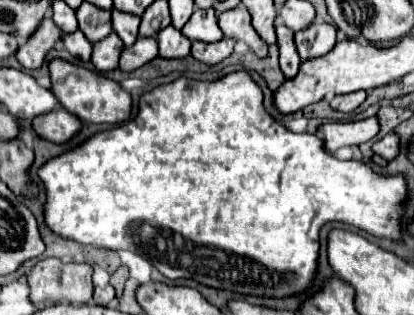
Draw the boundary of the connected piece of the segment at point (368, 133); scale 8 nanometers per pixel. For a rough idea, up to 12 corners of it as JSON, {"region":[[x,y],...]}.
{"region":[[378,118],[328,122],[326,150],[360,146],[380,132]]}

